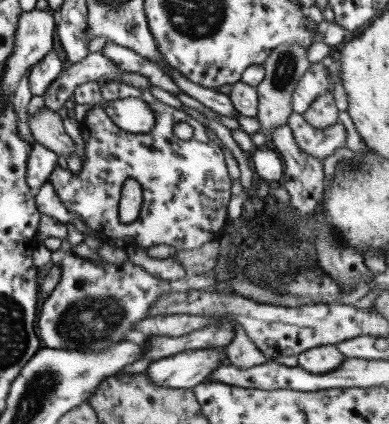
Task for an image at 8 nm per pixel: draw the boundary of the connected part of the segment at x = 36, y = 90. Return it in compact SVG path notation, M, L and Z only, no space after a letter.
M49 50L30 70L28 70L27 85L32 96L42 96L49 86L60 76L61 62L55 51Z

